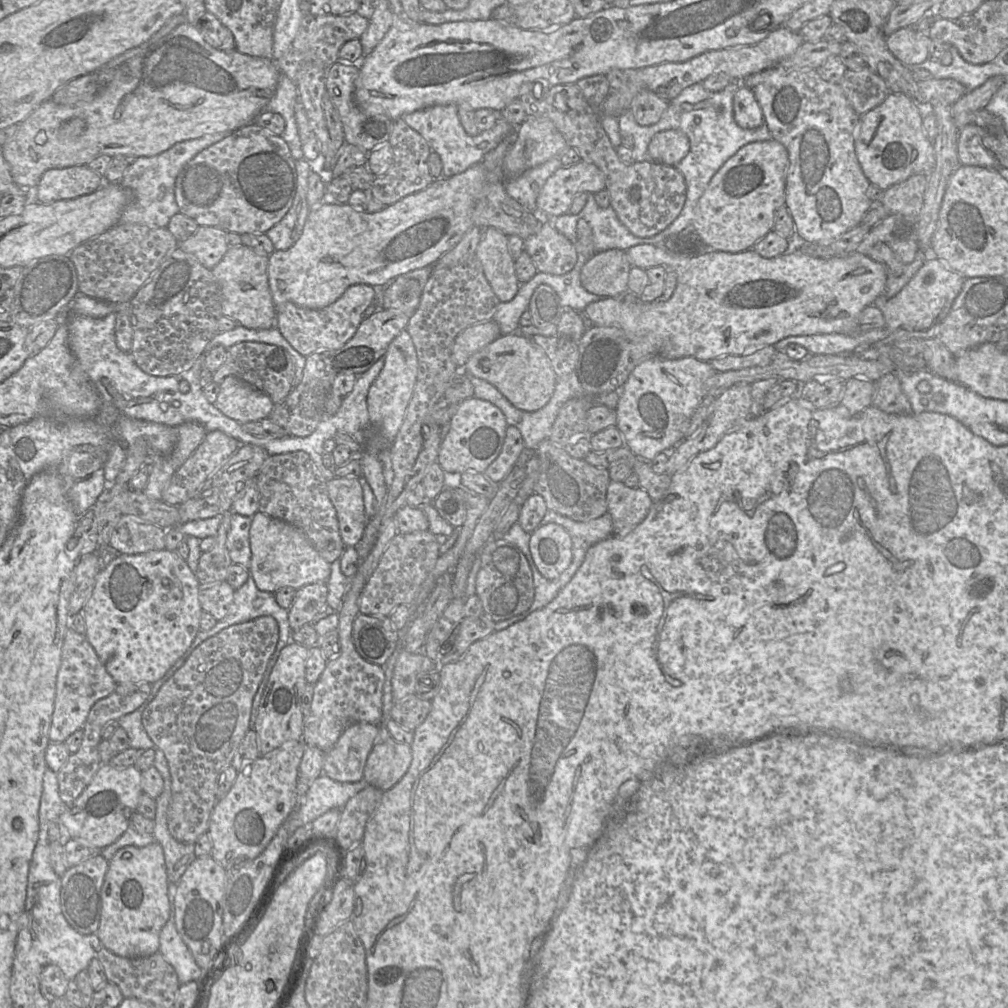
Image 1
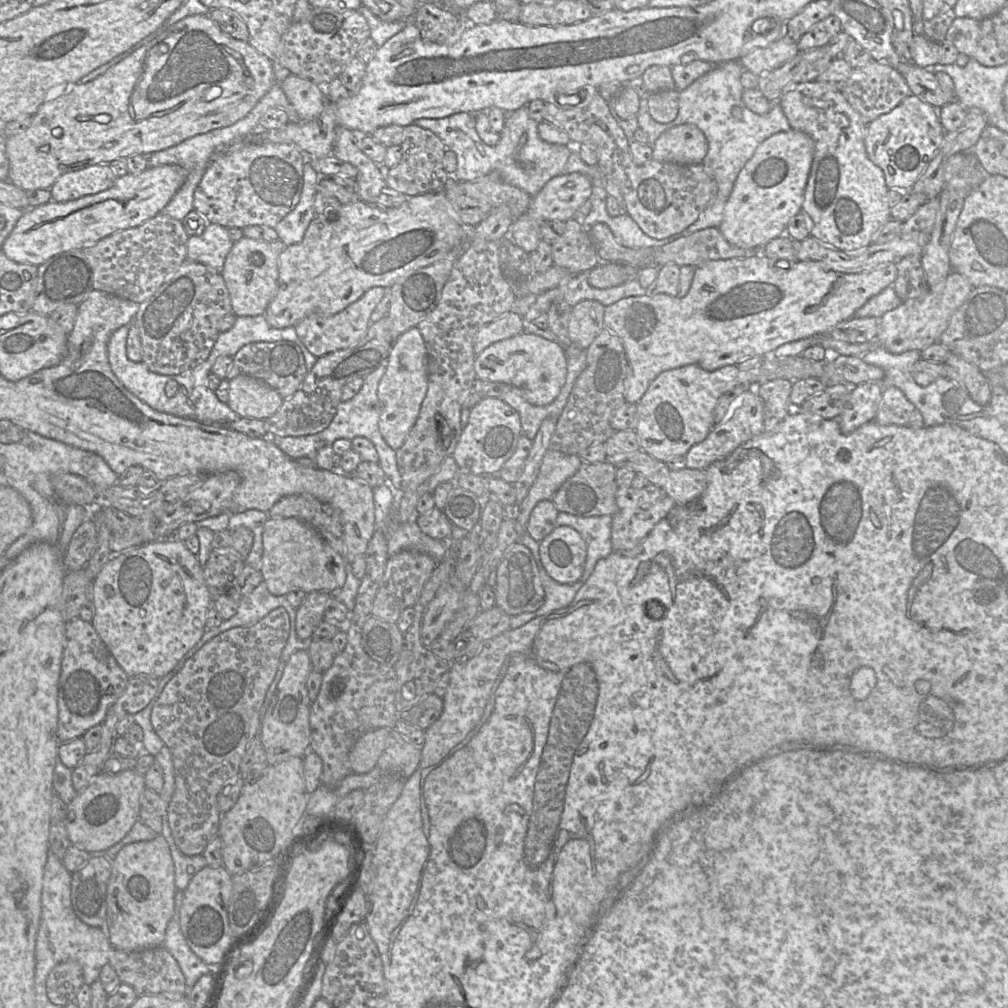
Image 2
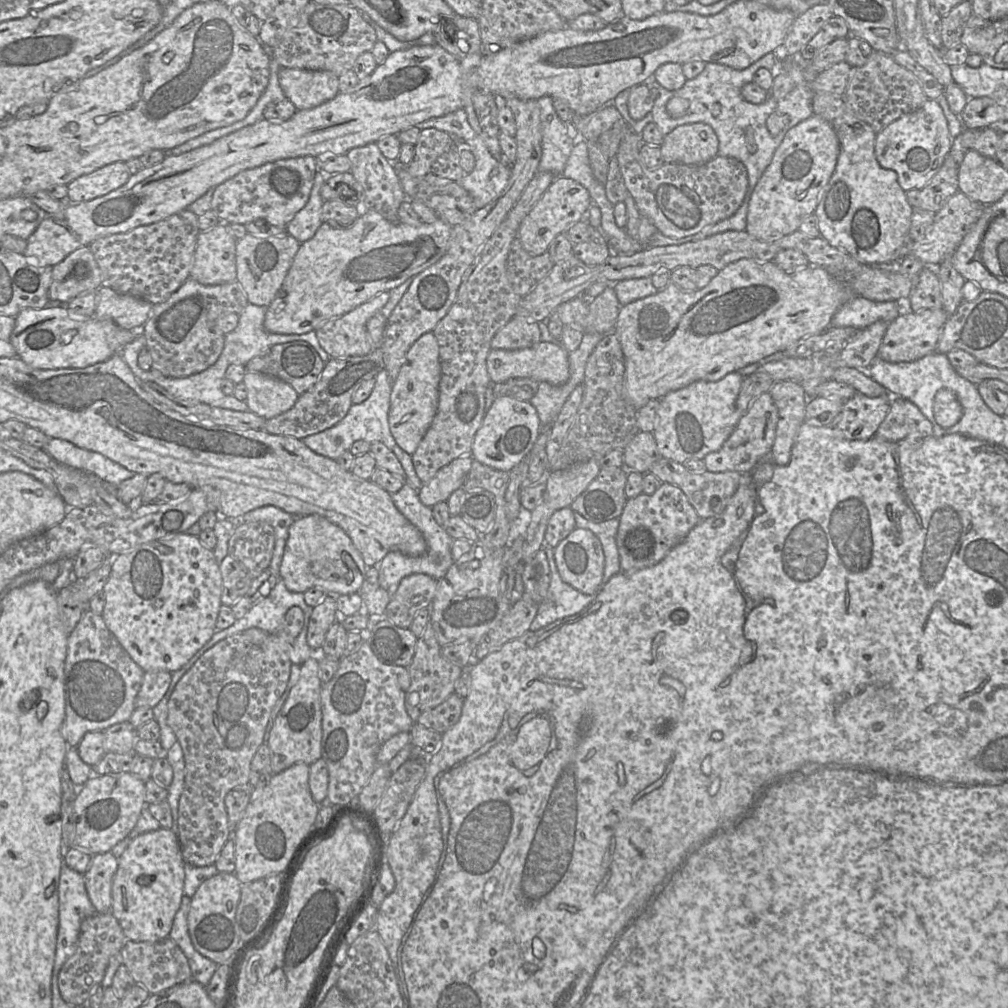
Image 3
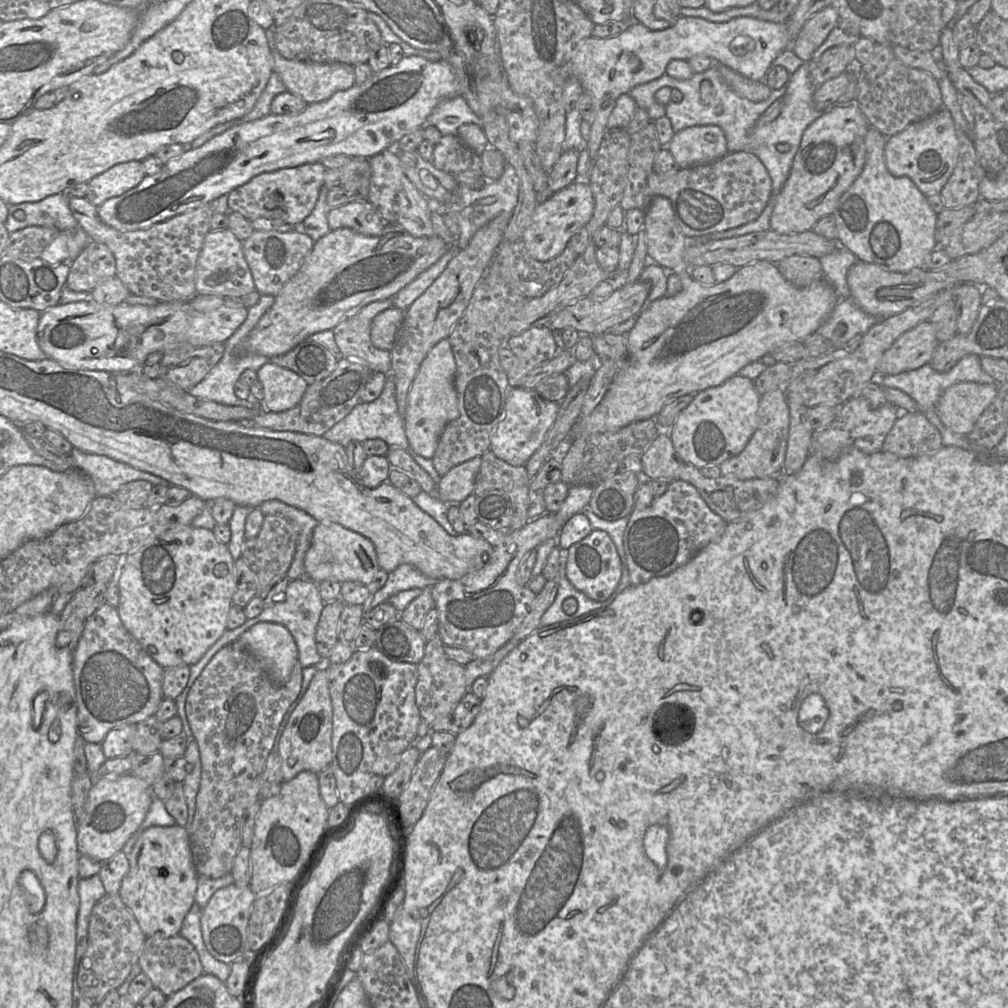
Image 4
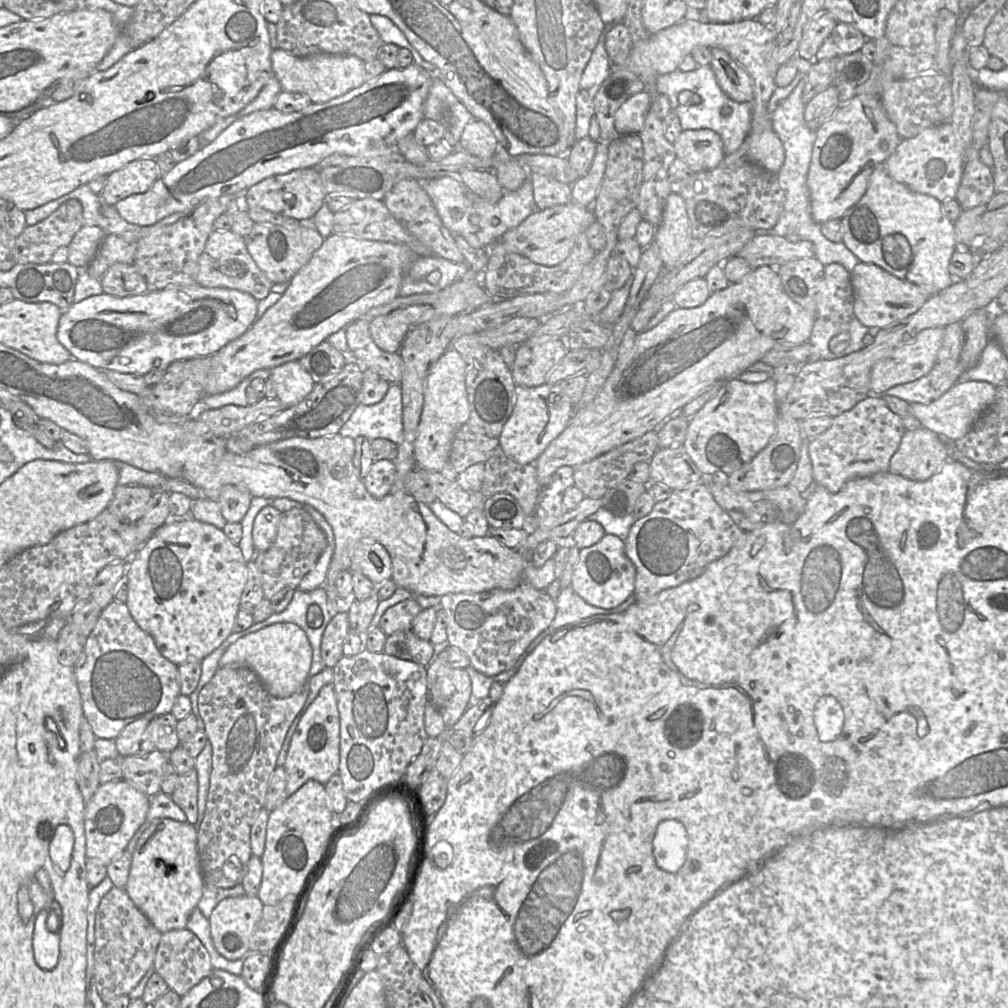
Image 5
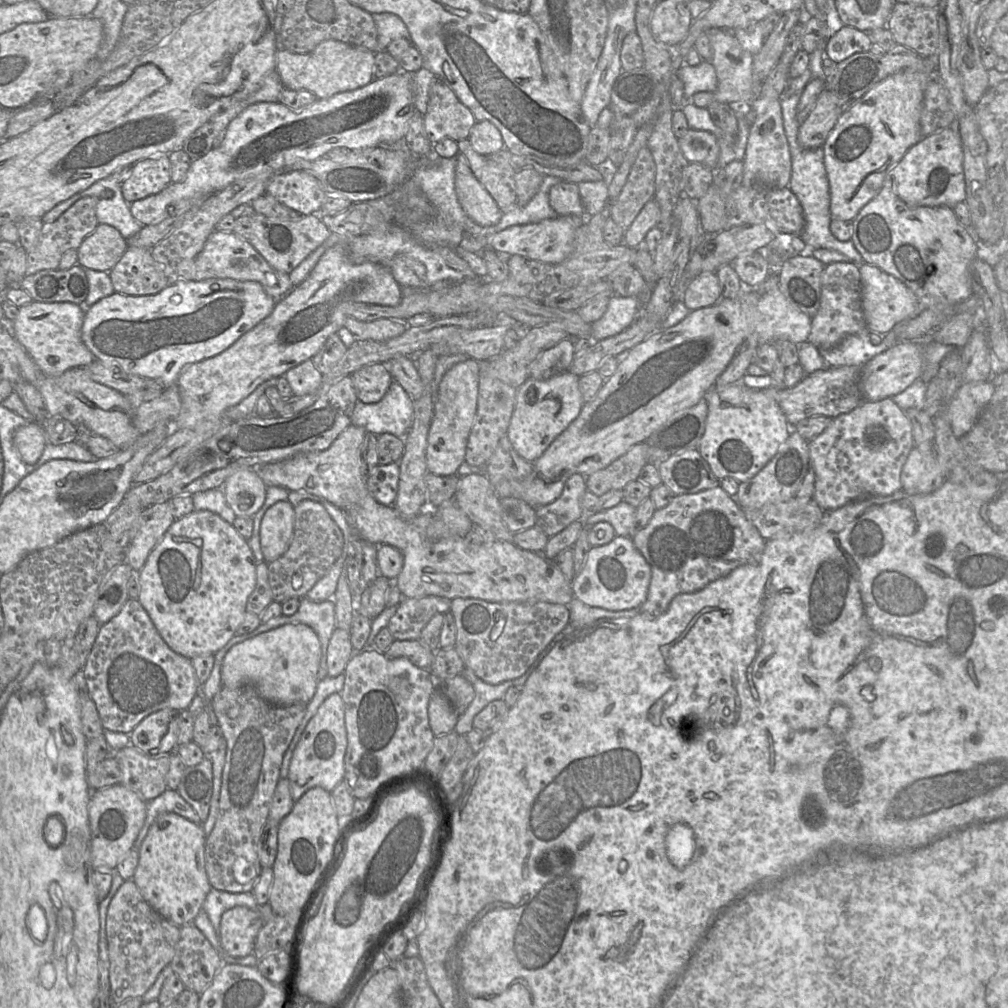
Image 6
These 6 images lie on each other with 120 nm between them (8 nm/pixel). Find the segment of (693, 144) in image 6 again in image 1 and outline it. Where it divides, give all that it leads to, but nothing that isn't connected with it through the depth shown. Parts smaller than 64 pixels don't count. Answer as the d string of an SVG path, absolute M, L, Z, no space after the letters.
M679 130L657 133L648 147L648 153L653 161L670 166L676 166L689 150L689 138Z

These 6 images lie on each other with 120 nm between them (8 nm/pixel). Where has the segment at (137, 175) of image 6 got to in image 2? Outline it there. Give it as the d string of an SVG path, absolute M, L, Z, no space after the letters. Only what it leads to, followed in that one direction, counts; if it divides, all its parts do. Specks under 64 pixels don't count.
M95 164L62 174L54 182L51 201L66 202L110 188L117 176L109 164Z

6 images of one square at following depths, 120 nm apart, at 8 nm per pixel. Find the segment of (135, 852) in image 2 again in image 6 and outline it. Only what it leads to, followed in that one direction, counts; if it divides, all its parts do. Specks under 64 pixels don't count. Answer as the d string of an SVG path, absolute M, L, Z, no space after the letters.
M172 812L157 817L138 849L139 861L132 877L144 899L179 927L193 923L212 888L205 862L207 835L201 824Z

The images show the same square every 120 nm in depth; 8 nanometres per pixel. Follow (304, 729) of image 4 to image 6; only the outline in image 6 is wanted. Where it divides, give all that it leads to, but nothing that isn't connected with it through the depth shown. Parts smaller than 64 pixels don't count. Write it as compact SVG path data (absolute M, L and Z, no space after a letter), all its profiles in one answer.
M334 693L320 705L293 752L287 779L295 802L314 787L321 787L331 793L344 780L347 744L344 702L339 693Z

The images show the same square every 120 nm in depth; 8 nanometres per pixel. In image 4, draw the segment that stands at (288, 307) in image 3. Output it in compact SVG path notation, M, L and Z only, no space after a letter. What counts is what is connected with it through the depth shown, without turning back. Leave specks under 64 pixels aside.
M387 223L387 227L393 229L392 232L385 233L382 236L371 237L360 234L350 228L338 228L335 230L330 230L323 237L314 242L313 248L310 253L306 256L303 263L301 264L299 270L296 274L284 285L280 293L275 297L275 301L273 305L263 314L263 316L259 319L256 326L251 330L246 339L242 342L239 354L259 354L266 356L268 358L272 358L274 356L283 355L293 348L295 348L301 342L304 342L308 337L317 332L321 332L324 330L332 330L335 326L337 326L341 321L352 317L359 310L361 310L367 304L374 301L381 301L393 298L393 296L404 286L412 282L419 274L423 271L427 270L431 265L436 263L445 252L450 249L454 245L447 244L441 237L434 235L431 237L414 237L406 232L404 232L401 228L391 225Z

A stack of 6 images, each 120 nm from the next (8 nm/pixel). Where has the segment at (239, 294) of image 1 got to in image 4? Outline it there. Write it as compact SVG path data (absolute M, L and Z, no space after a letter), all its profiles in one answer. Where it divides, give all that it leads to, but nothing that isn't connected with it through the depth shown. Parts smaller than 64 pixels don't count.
M301 224L296 225L291 232L274 230L254 230L242 242L243 254L250 268L255 289L260 295L276 297L284 285L296 274L306 256L310 253L314 241L301 230Z

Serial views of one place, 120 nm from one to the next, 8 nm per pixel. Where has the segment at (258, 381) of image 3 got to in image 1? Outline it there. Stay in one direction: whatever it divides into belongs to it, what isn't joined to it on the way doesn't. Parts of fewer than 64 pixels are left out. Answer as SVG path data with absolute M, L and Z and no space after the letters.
M235 376L223 380L213 405L240 424L269 418L275 406L267 394Z

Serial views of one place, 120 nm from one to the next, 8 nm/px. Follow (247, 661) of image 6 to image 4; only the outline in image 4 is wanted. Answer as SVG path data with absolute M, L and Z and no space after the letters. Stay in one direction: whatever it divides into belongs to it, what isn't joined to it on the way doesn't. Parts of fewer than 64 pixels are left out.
M262 622L242 634L236 643L246 648L278 686L290 678L298 662L298 650L289 630L277 623Z

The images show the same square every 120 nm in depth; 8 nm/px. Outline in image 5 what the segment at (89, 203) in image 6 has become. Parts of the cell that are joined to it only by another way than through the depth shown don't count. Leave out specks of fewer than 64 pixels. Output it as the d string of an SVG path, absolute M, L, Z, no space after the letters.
M70 199L41 222L27 225L15 238L16 262L49 263L55 251L62 246L67 247L83 226L82 204Z

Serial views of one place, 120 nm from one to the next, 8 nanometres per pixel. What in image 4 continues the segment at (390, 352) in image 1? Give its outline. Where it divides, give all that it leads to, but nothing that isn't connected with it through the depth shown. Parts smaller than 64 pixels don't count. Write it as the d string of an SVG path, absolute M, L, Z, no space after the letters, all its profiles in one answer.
M449 340L438 342L422 361L408 393L403 425L409 447L419 456L431 459L445 426L459 417L455 388L456 362Z

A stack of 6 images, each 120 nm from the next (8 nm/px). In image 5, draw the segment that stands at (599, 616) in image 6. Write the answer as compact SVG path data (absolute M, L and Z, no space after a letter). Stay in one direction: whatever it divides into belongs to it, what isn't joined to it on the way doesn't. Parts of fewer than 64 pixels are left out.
M571 586L562 589L554 601L556 604L556 615L548 628L549 634L595 615L621 613L590 605L583 600Z

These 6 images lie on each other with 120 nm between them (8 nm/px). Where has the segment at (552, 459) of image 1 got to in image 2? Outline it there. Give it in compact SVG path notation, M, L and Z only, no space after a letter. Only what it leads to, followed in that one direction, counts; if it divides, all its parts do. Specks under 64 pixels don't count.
M583 462L578 471L555 492L551 501L560 512L577 516L594 517L613 515L617 510L617 468L608 462L591 464Z

